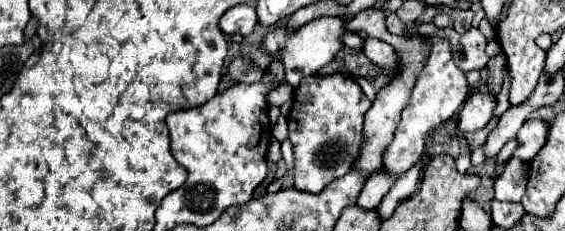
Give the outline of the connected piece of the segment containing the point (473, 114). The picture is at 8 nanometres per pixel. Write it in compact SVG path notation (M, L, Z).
M473 92L467 98L463 110L459 112L459 122L457 122L459 130L475 132L475 130L485 128L489 124L489 120L493 118L495 106L497 106L497 96Z

